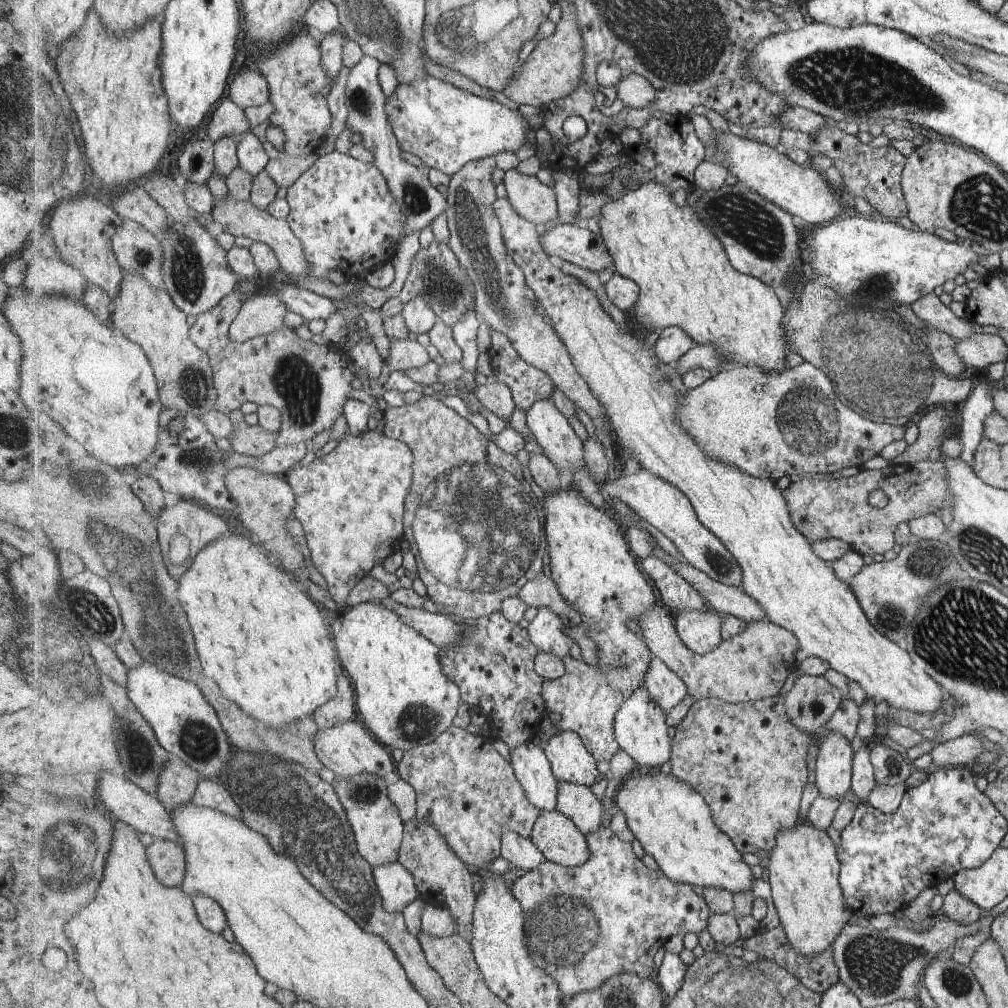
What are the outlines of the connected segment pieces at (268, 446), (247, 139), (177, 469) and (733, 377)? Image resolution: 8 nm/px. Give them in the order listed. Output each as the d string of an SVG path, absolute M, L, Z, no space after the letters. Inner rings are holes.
M239 412L233 414L235 434L229 440L235 452L257 457L271 452L273 448L276 448L279 433L269 432L269 430L261 428L259 424L249 426L243 417L244 415L239 414Z
M252 130L240 137L237 146L237 156L239 158L239 166L245 172L249 172L254 178L259 176L263 170L266 170L270 162L269 156L267 156L267 152L263 148L263 142L260 142Z
M164 409L160 417L159 444L154 454L141 464L141 472L154 477L167 493L180 499L197 501L217 510L237 512L239 504L231 496L226 482L229 469L223 462L227 455L217 448L215 440L202 418L189 416L182 419L177 410ZM174 419L182 424L182 429L176 430L176 433L169 429L169 422Z
M807 361L803 364L787 368L783 372L770 373L769 371L759 368L759 366L735 366L729 370L722 370L714 378L711 378L704 386L699 388L686 390L683 398L680 399L681 408L677 412L677 422L679 426L701 446L701 450L709 456L709 458L717 458L725 464L737 466L743 472L751 474L751 476L761 477L763 480L771 480L777 482L779 478L819 478L819 474L839 474L839 470L846 467L862 468L867 460L875 458L879 455L881 449L894 441L903 439L903 434L907 426L891 425L889 423L875 423L873 419L868 419L863 414L858 414L849 404L843 401L843 398L838 398L833 387L833 382L830 376L826 374L820 367L814 366Z

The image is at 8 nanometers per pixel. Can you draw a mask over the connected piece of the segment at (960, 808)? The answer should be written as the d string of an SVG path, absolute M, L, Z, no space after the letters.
M962 766L949 769L928 770L927 778L925 778L919 786L904 790L901 803L893 814L881 814L881 812L875 810L868 802L863 803L860 801L857 803L855 817L840 833L842 841L838 848L838 858L839 862L842 864L840 883L845 892L845 898L847 898L847 909L851 910L855 915L867 919L871 918L871 916L875 916L875 914L894 914L897 910L903 910L917 897L917 894L919 894L923 888L930 888L942 881L953 878L955 872L961 869L976 868L979 864L986 862L987 858L990 858L991 854L997 849L997 844L999 844L999 840L1005 836L1005 832L1007 832L1005 818L1001 816L997 808L994 807L994 804L975 788L975 778L973 778L973 774L969 772L969 767Z

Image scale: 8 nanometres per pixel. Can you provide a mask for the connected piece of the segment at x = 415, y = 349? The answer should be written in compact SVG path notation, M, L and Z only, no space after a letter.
M418 339L391 340L391 356L387 361L392 370L415 369L431 362L427 348Z

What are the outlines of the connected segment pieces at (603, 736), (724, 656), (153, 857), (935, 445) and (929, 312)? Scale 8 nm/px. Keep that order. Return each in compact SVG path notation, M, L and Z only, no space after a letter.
M567 656L565 662L565 675L557 680L546 680L543 688L543 697L547 702L549 712L561 715L561 721L555 725L555 736L565 730L575 730L587 750L595 756L597 762L613 758L613 754L621 749L615 738L615 722L617 712L626 702L621 692L609 688L607 676L597 670L597 665L589 666L583 660L575 660Z
M655 604L643 616L643 633L654 657L661 658L687 684L688 695L694 703L719 698L727 703L755 702L779 695L791 670L796 667L795 654L801 648L799 638L777 624L753 622L747 630L707 655L699 655L679 638L675 619L665 606Z
M154 840L146 848L150 863L160 881L168 887L181 887L186 880L186 852L171 840Z
M937 406L923 415L917 423L919 434L917 440L907 445L906 450L894 458L892 465L911 465L917 462L933 462L940 459L943 432L951 426L951 408Z
M933 293L925 294L918 301L913 302L910 307L911 312L921 322L925 322L925 325L947 334L957 341L974 334L970 322L964 318L957 318L948 307L939 302L939 298Z

